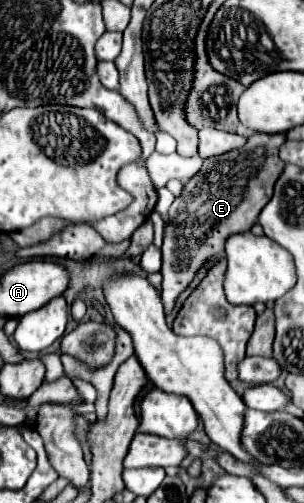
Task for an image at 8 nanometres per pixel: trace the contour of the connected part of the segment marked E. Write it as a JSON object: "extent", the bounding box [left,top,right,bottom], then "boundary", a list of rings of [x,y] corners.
{"extent":[163,133,285,315],"boundary":[[[253,133],[247,143],[241,149],[233,149],[229,153],[223,153],[219,157],[209,157],[203,161],[203,167],[199,173],[195,173],[183,187],[181,195],[173,201],[169,209],[169,221],[163,235],[163,305],[165,313],[169,315],[175,307],[177,297],[191,285],[191,281],[197,277],[197,271],[211,259],[211,257],[223,257],[225,255],[225,241],[235,235],[249,231],[261,213],[261,209],[267,205],[267,201],[273,195],[275,179],[283,171],[283,161],[279,159],[279,147],[285,143],[285,135],[267,135],[267,133]]]}

